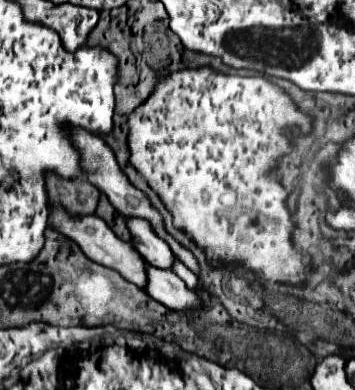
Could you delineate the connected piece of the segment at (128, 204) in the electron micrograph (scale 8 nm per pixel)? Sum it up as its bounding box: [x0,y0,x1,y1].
[74,130,200,276]

